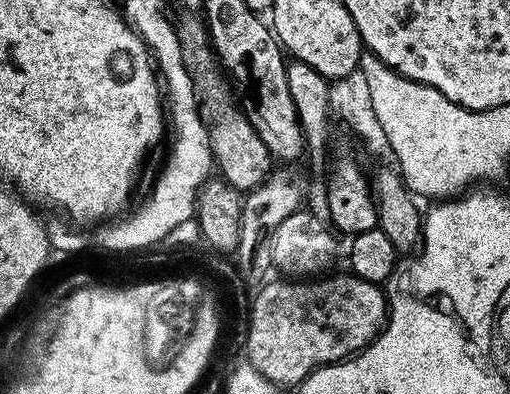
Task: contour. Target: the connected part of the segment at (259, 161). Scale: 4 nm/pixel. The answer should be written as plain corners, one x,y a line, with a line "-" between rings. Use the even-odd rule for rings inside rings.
186,37
186,45
182,48
183,62
195,85
199,114
211,139
211,155
217,172
232,188
249,191
266,180
272,167
272,158
264,147
260,135
256,135
256,131
236,104
231,86
214,56
214,51
206,53
209,46
211,46
209,37
206,39

